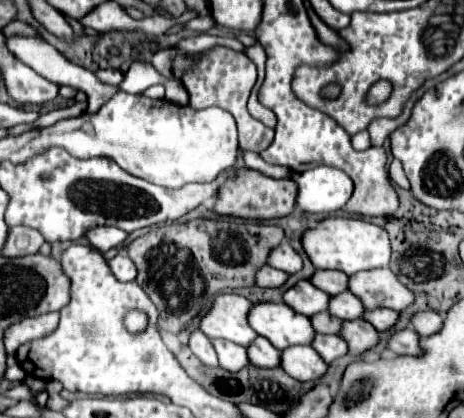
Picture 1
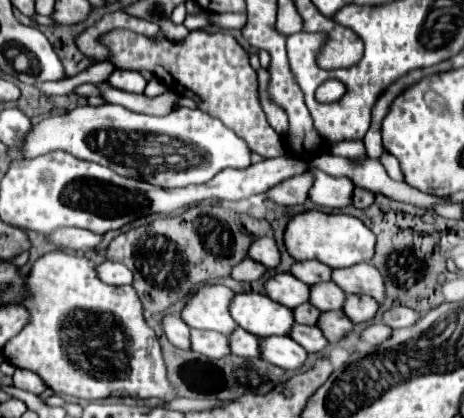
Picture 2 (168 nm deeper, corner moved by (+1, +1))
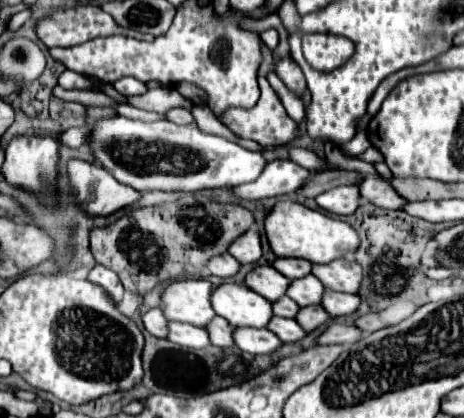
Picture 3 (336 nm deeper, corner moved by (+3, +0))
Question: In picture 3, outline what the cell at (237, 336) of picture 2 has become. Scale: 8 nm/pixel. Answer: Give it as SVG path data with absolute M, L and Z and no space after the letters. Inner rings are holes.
M214 317L212 319L212 325L206 325L204 327L208 331L208 337L210 337L210 343L216 345L216 347L234 347L234 341L232 341L232 327L228 321L224 321L222 317Z

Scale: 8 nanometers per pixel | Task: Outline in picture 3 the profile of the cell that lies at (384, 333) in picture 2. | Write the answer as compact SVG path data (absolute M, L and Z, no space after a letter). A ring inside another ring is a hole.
M332 323L324 333L316 339L318 345L330 345L330 343L356 343L360 339L360 329L356 327L346 327L346 325L336 325Z

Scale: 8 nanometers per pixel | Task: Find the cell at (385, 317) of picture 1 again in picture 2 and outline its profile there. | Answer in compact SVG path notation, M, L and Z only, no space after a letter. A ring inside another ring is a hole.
M346 296L346 302L344 302L344 312L354 324L372 320L378 308L380 304L370 296Z

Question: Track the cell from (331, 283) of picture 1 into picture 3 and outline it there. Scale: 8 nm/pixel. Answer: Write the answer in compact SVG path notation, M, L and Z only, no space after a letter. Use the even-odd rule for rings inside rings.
M276 257L272 267L276 267L288 279L298 279L298 277L304 277L304 275L310 273L312 263L308 263L304 259L294 259L294 257L286 257L286 259Z

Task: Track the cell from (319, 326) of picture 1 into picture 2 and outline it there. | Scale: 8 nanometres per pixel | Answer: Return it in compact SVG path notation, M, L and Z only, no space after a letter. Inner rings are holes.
M302 304L300 308L294 308L294 318L296 318L298 324L316 326L318 324L318 318L320 318L320 312L312 304Z

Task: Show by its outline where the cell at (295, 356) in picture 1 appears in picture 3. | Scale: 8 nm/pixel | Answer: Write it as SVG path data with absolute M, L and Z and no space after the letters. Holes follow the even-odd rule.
M234 327L234 341L238 349L252 353L252 355L272 353L282 345L282 341L268 329L248 329L248 327L244 329Z

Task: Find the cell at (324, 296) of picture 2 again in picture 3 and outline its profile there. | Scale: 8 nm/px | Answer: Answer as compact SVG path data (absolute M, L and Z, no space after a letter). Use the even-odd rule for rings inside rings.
M310 273L308 277L300 277L296 281L290 281L288 285L288 297L294 299L300 307L318 305L324 293L324 285Z

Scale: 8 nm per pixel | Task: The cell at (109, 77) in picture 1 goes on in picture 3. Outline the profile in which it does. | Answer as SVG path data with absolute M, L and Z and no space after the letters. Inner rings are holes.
M124 77L120 81L114 83L114 89L118 93L122 93L124 97L134 97L134 95L144 95L148 91L148 87L142 81L136 81L134 77Z

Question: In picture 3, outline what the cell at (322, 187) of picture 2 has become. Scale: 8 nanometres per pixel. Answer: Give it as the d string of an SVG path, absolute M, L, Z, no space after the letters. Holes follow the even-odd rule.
M336 187L332 191L326 191L316 197L316 203L334 215L352 215L358 209L358 187Z

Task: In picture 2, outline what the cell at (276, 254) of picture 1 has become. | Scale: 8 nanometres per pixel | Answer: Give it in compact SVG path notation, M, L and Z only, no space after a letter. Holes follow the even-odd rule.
M264 236L264 238L258 238L252 248L250 248L250 258L264 264L266 268L276 268L280 262L282 262L282 254L280 254L280 248L276 244L276 240L272 236Z

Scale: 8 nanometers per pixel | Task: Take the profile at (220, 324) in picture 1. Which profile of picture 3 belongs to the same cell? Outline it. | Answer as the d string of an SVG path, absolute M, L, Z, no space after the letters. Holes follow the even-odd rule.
M182 279L162 291L162 313L170 321L184 321L204 327L216 315L210 305L214 285L206 279Z

